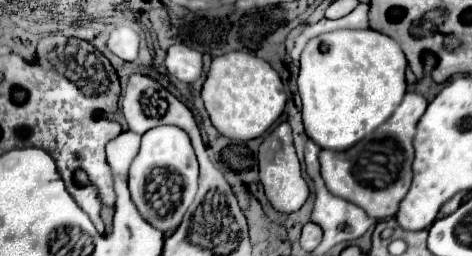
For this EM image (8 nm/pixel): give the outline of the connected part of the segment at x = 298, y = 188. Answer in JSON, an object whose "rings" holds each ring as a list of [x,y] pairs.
{"rings":[[[288,122],[278,124],[264,138],[264,142],[260,144],[260,152],[258,152],[258,166],[260,166],[260,182],[264,186],[268,202],[274,206],[274,210],[290,214],[290,212],[296,212],[306,202],[310,190],[300,174],[300,162],[296,158],[296,150],[292,144],[292,128]]]}

